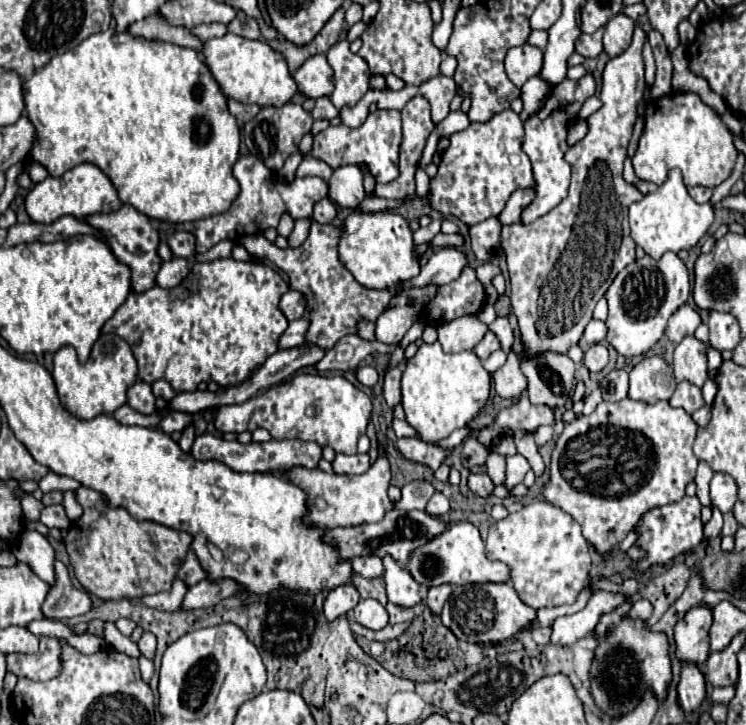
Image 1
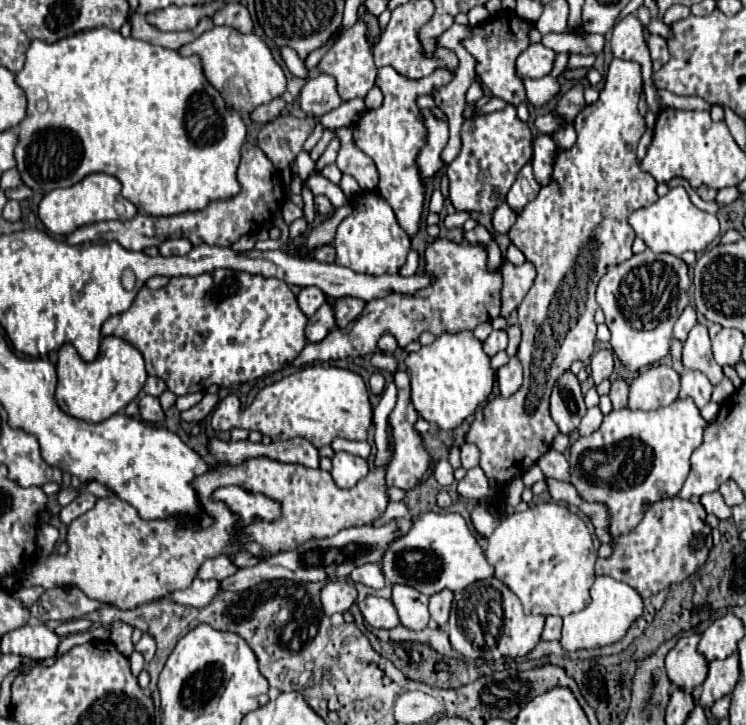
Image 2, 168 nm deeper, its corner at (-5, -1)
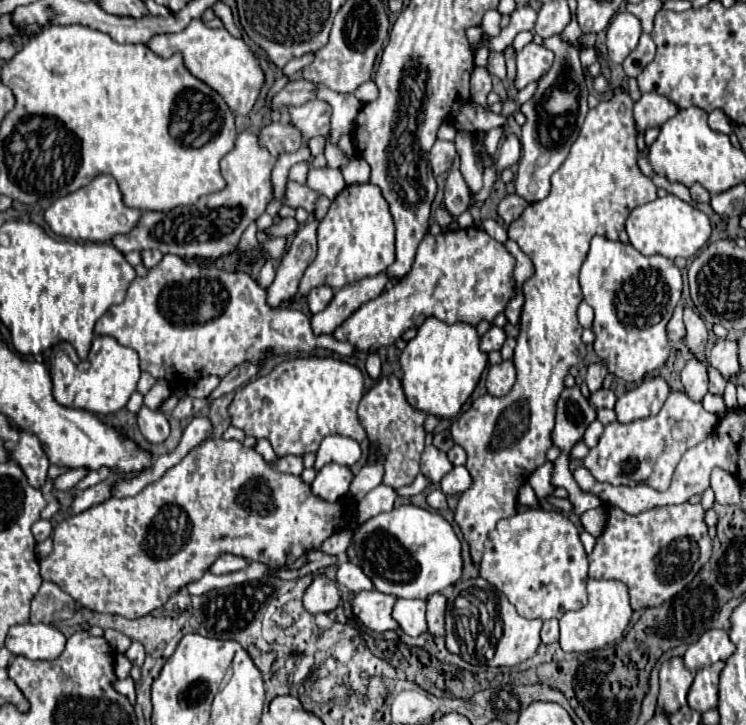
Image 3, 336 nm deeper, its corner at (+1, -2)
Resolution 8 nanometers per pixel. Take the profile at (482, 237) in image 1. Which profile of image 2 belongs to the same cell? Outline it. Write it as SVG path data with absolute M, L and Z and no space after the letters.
M502 203L502 205L494 211L494 215L492 215L494 231L500 233L500 235L506 235L508 229L514 225L514 221L516 221L516 213L514 213L506 203Z

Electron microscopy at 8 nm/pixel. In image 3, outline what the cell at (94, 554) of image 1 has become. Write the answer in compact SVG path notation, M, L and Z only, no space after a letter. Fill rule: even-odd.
M208 438L196 446L196 450L190 450L160 480L142 488L136 496L110 498L60 522L52 534L54 550L50 556L40 560L40 574L42 580L54 582L88 610L120 614L124 618L142 618L164 606L182 586L202 578L214 560L226 552L242 556L248 562L258 560L272 568L292 564L306 550L318 548L334 534L334 530L340 532L350 526L354 506L356 502L352 498L342 498L336 504L320 500L300 476L274 470L274 466L270 466L254 448L246 448L238 440ZM154 518L156 552L152 558L146 552L144 542Z

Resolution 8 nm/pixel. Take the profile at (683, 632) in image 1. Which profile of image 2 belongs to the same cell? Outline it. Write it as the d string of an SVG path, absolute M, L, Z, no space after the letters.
M700 635L680 637L674 649L670 649L666 655L666 671L670 681L686 691L702 685L708 675L708 661L698 651L698 641Z

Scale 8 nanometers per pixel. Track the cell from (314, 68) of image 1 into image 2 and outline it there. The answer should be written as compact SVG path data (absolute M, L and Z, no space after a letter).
M314 73L300 91L300 107L308 115L324 115L342 103L336 91L336 79L328 73Z

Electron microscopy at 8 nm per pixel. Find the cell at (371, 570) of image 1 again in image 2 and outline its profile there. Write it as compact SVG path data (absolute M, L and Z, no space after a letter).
M362 565L362 567L356 567L350 573L350 579L354 583L362 583L362 585L368 585L372 589L382 589L386 585L384 573L382 573L380 565Z

